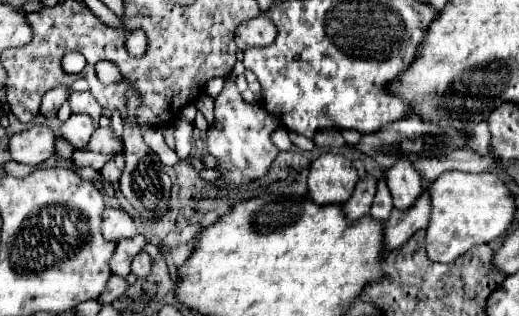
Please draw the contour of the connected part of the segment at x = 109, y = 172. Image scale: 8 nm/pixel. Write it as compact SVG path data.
M116 155L116 157L112 157L112 159L100 169L100 173L102 173L102 177L104 177L108 183L116 185L118 179L120 179L120 175L122 175L122 169L124 169L124 157L122 157L122 155Z

